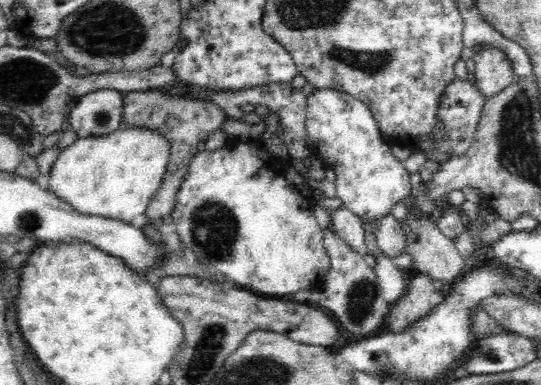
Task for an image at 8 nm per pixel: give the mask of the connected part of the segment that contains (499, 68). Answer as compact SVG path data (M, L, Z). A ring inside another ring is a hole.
M499 47L478 48L471 57L475 62L472 80L484 99L504 90L516 76L509 55Z

